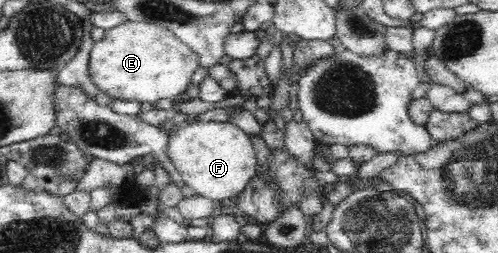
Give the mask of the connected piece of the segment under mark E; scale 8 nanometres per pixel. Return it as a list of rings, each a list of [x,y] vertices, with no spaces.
[[[122,22],[105,30],[104,37],[93,43],[88,52],[88,75],[97,92],[103,92],[112,100],[153,102],[179,99],[191,83],[193,73],[199,68],[196,54],[178,37],[162,26],[146,22]]]

